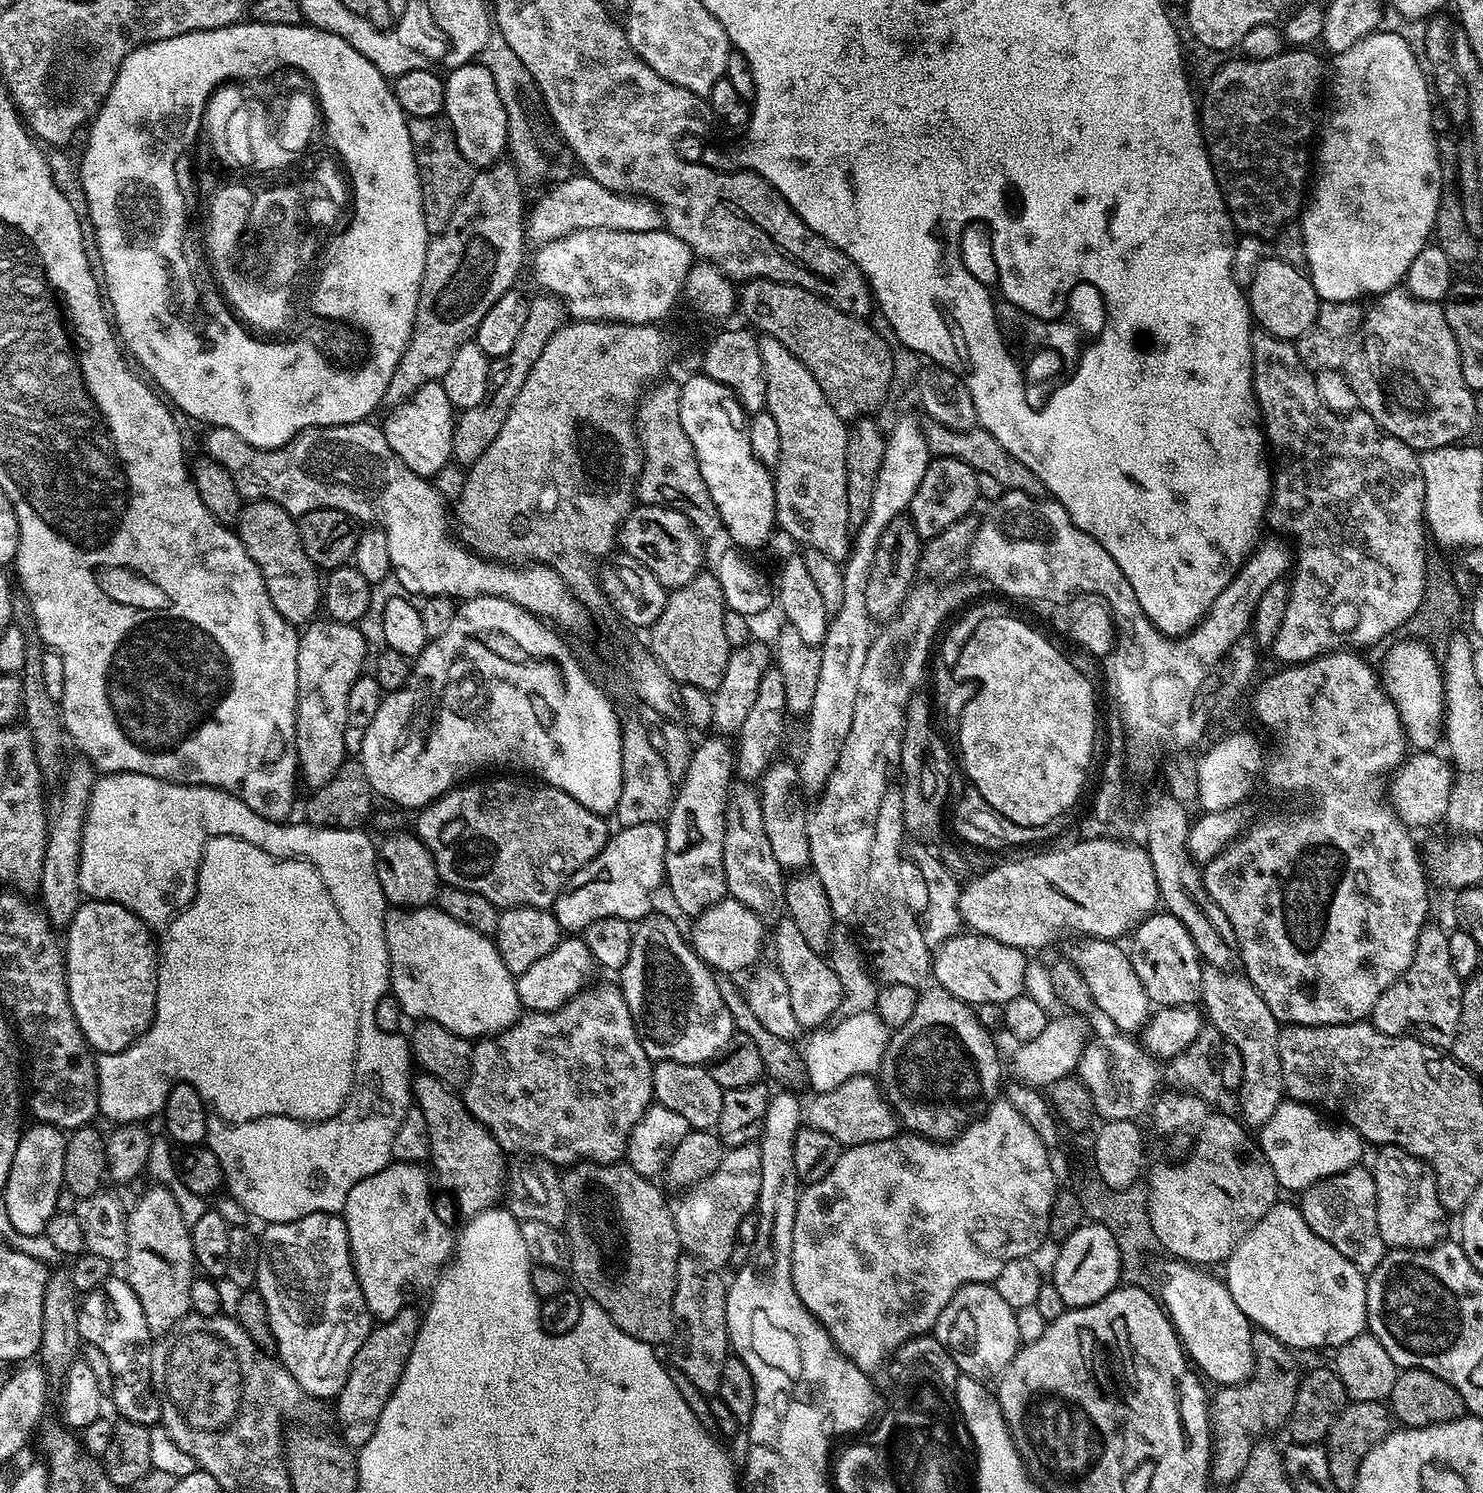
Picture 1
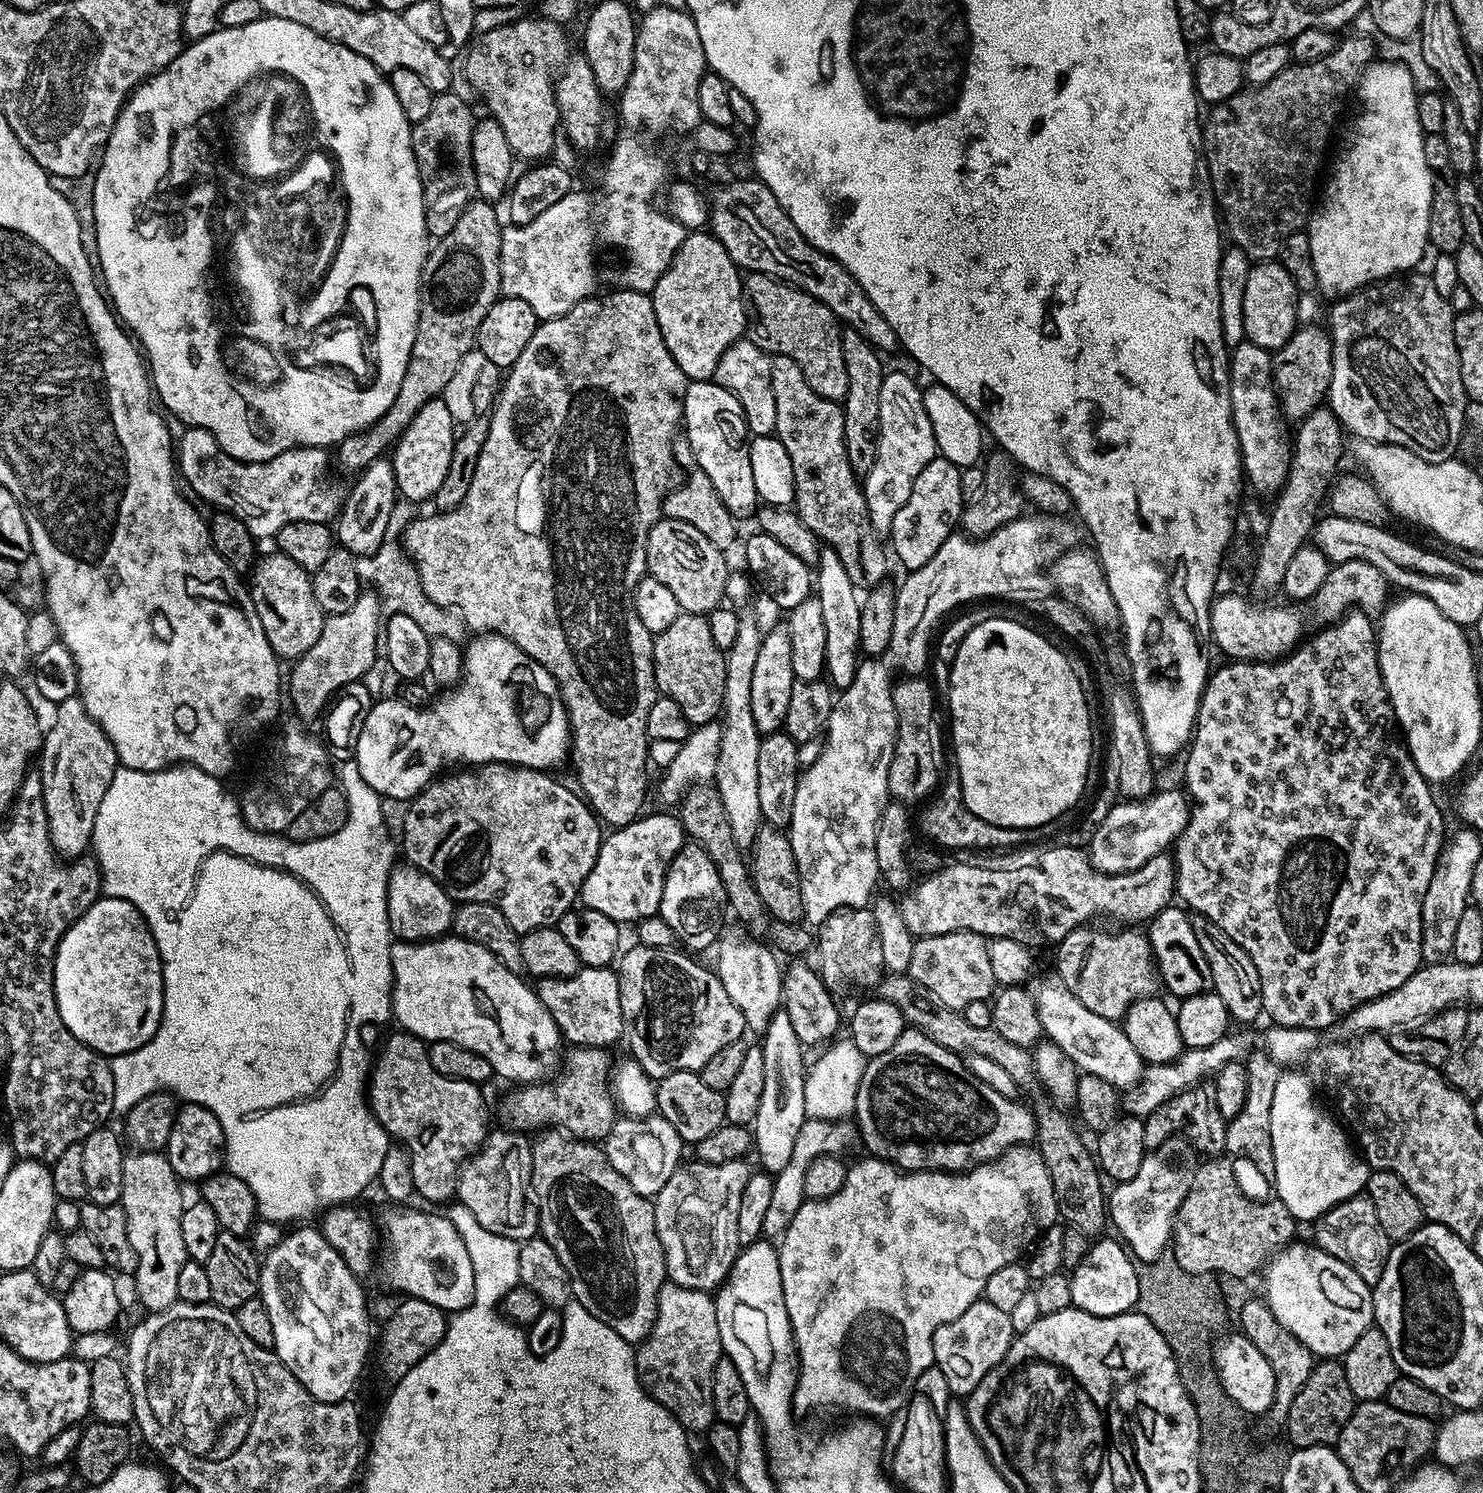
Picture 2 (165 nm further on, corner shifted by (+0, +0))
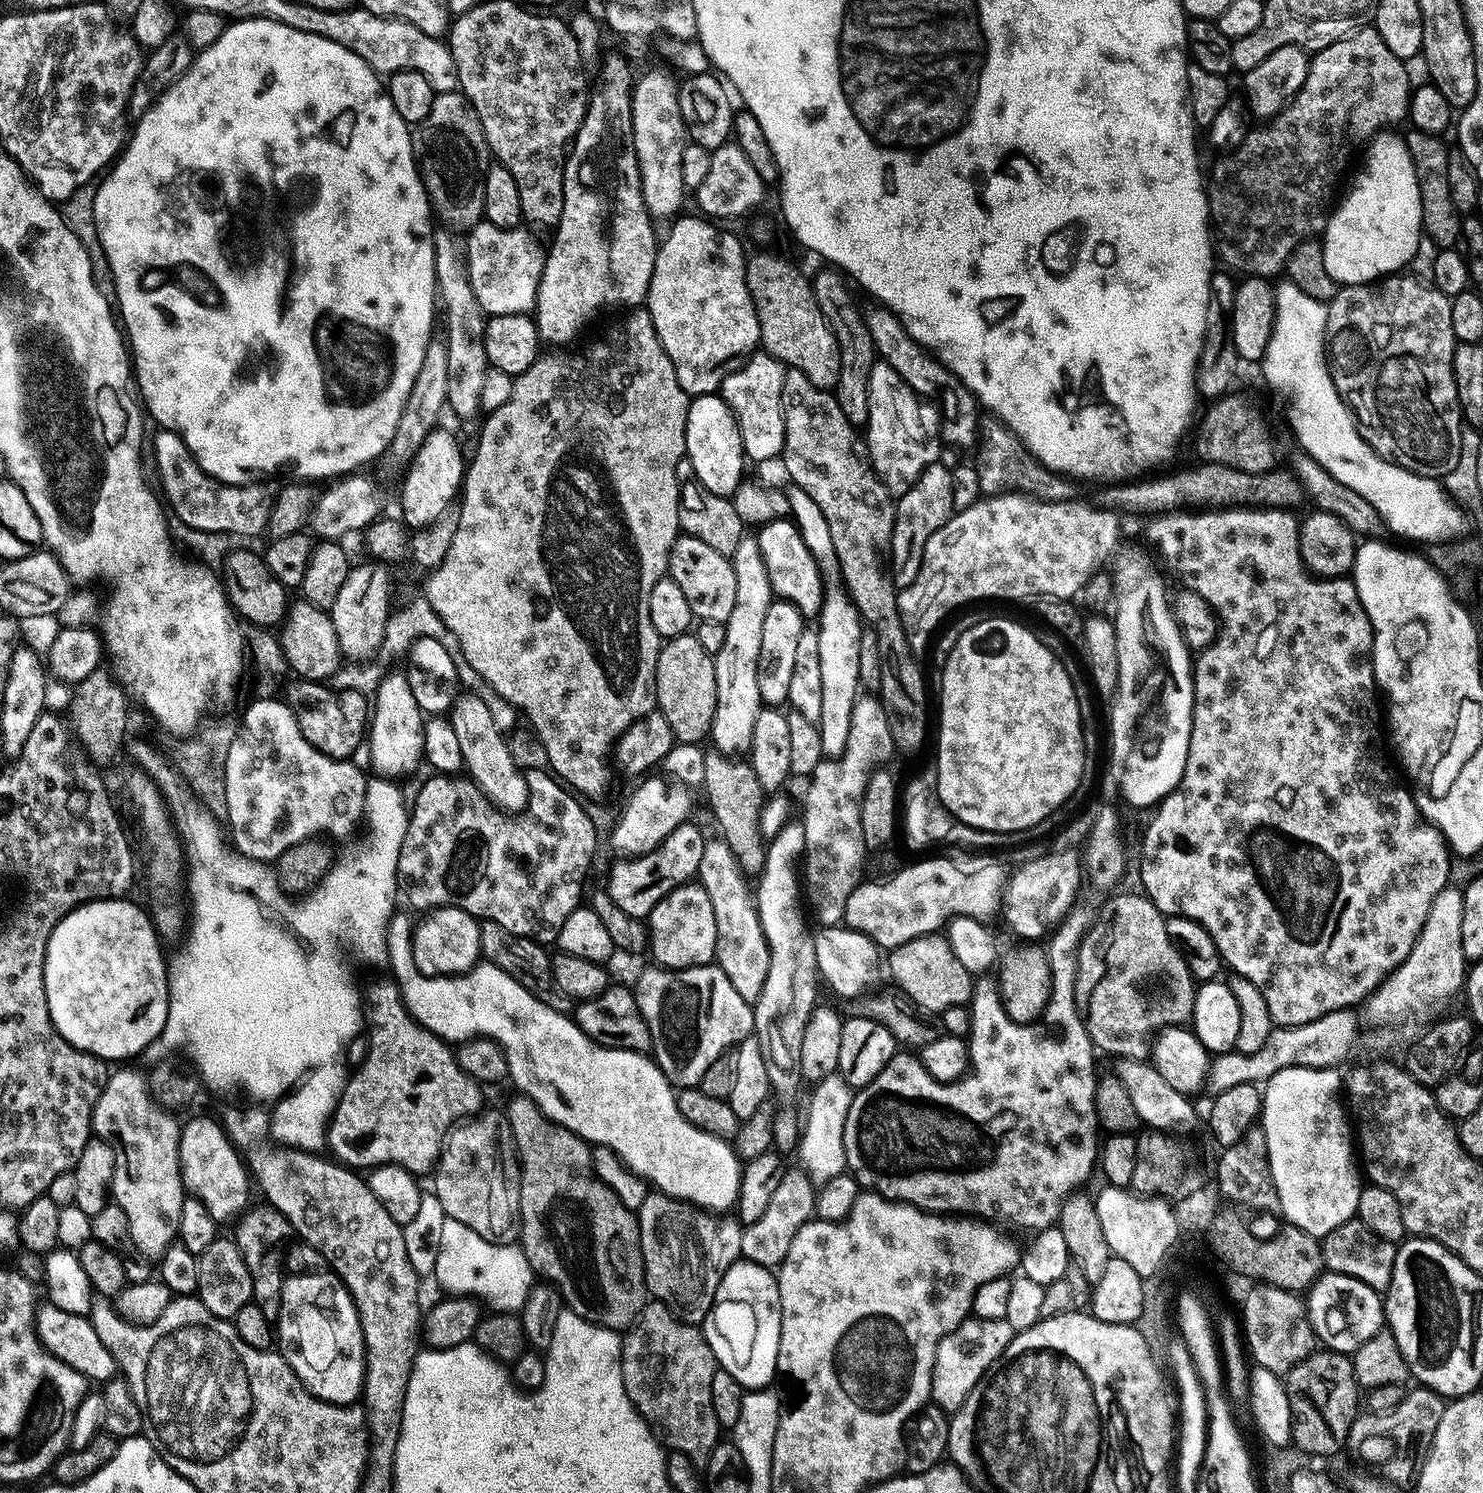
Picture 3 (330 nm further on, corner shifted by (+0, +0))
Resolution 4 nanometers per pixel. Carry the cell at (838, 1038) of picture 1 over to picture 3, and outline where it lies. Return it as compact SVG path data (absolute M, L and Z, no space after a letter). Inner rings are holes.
M833 1074L815 1081L812 1097L808 1100L808 1120L803 1121L798 1145L799 1163L808 1173L815 1185L821 1186L826 1181L846 1172L844 1162L844 1127L846 1114L850 1114L850 1102L854 1090L839 1074Z

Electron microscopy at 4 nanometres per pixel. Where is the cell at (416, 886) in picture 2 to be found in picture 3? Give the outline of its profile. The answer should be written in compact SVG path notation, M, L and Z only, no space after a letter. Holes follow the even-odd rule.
M433 908L411 929L414 966L427 976L459 976L481 959L480 925L461 908Z

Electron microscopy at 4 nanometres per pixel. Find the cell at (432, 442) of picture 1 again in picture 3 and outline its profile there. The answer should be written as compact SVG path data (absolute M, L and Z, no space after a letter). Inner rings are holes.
M442 426L432 428L402 476L404 485L400 488L400 508L404 511L403 523L415 530L434 522L434 518L438 518L438 514L442 514L442 510L457 499L465 471L466 456L460 453L460 444L455 434L447 432Z

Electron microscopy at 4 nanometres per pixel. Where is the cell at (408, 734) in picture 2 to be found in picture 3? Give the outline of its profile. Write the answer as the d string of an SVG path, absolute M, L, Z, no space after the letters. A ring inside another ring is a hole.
M392 670L387 673L377 688L374 703L370 708L370 731L366 736L366 752L372 755L372 764L384 778L397 778L415 770L424 760L424 722L420 708L414 702L414 694L408 685L403 671Z

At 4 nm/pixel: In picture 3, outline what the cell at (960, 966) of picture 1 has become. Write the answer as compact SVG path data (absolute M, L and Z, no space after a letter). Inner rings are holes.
M940 934L920 936L891 949L890 972L895 985L926 1012L943 1013L955 1005L967 1005L973 998L973 973L968 972L952 952L947 937Z

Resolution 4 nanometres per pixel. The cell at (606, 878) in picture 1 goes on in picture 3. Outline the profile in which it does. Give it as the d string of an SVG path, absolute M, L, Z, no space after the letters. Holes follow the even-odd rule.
M695 822L680 824L678 830L674 830L654 850L650 850L641 856L620 858L620 861L608 872L608 885L606 891L614 900L620 911L626 915L646 918L658 906L658 902L666 894L673 892L680 884L687 884L696 876L698 862L702 862L702 850L704 849L705 833L700 833L700 828Z

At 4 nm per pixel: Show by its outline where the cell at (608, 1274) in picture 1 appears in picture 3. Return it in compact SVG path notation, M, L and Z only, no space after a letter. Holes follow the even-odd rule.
M516 1094L516 1097L514 1097L513 1100L509 1102L508 1108L506 1107L506 1115L508 1118L508 1132L510 1133L510 1137L512 1136L515 1151L519 1153L522 1149L526 1148L524 1144L526 1144L526 1140L528 1140L528 1138L544 1138L546 1142L540 1142L540 1144L546 1144L546 1146L544 1146L544 1148L548 1148L548 1152L546 1152L548 1156L546 1156L546 1158L548 1158L548 1164L552 1166L552 1172L518 1172L518 1182L520 1182L520 1189L518 1188L518 1195L520 1198L520 1234L518 1237L518 1246L524 1252L524 1258L527 1267L531 1269L531 1271L533 1268L533 1270L536 1271L538 1275L540 1275L537 1277L543 1278L545 1281L548 1281L550 1284L555 1286L557 1291L560 1293L560 1297L563 1300L563 1303L567 1305L570 1311L574 1314L578 1314L582 1318L586 1318L590 1322L594 1322L595 1324L597 1324L598 1326L602 1326L603 1328L615 1328L617 1330L627 1330L631 1328L632 1325L635 1324L637 1318L640 1317L640 1312L644 1309L645 1303L649 1299L648 1287L646 1286L646 1282L644 1281L644 1259L642 1258L642 1246L640 1245L640 1221L638 1219L637 1213L633 1211L633 1209L627 1208L627 1206L625 1206L623 1202L621 1202L618 1198L618 1194L614 1194L614 1190L610 1190L610 1186L606 1186L605 1184L603 1184L602 1181L599 1180L599 1178L596 1176L596 1171L594 1170L594 1166L592 1165L592 1148L590 1147L588 1141L583 1140L581 1136L576 1136L570 1130L566 1130L564 1127L561 1126L561 1124L556 1124L553 1120L550 1120L548 1119L548 1117L543 1116L540 1112L540 1107L538 1107L538 1105L536 1105L530 1097L523 1094Z

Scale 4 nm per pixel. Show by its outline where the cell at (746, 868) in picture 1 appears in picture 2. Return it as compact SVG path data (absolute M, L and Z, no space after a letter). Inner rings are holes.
M747 614L741 615L738 622L738 638L734 646L726 653L726 686L724 687L724 707L722 709L722 746L718 750L718 770L714 786L722 798L722 806L726 806L726 818L730 818L730 830L734 834L734 842L738 842L741 850L751 849L760 833L764 815L758 806L758 746L762 739L762 733L758 726L754 726L754 714L750 710L750 686L754 675L754 665L758 658L758 646L762 628L756 625L756 620Z

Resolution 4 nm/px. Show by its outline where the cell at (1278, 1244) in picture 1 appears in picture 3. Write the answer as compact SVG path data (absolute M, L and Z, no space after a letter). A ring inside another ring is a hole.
M1329 1271L1321 1273L1309 1289L1308 1295L1306 1307L1312 1329L1315 1330L1317 1339L1329 1351L1354 1353L1358 1346L1366 1342L1367 1338L1372 1338L1385 1325L1381 1295L1349 1275Z

